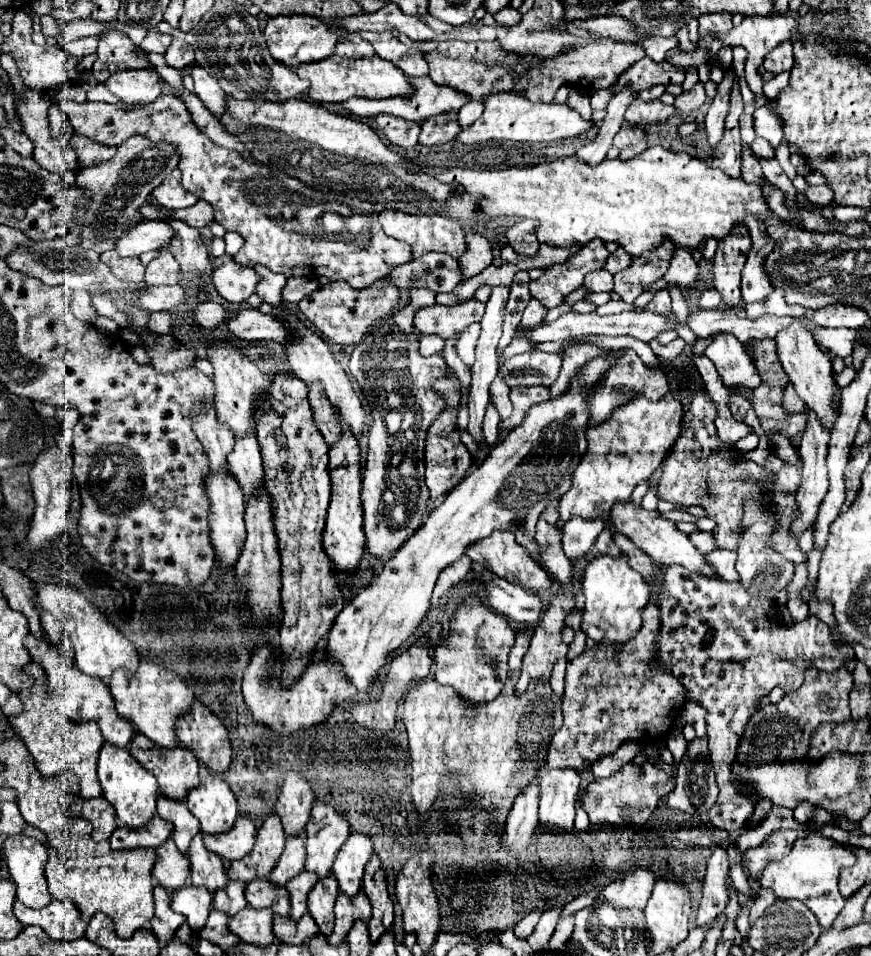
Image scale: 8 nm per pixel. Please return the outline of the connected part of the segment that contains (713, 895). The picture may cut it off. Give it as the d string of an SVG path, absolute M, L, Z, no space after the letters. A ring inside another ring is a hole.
M714 852L712 858L708 860L708 868L704 876L704 890L696 914L696 926L704 926L716 920L724 912L728 904L726 876L728 876L728 856L726 852Z

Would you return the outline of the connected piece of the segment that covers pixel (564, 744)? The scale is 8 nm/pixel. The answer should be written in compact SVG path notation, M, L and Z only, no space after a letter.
M650 600L644 608L642 628L638 634L628 640L624 646L614 650L612 644L598 644L598 648L586 648L580 656L568 662L566 668L566 688L562 698L562 714L564 726L552 736L548 744L546 764L548 768L574 768L578 772L586 772L596 764L600 758L614 754L622 742L634 740L640 744L654 744L666 740L674 730L678 716L686 704L686 688L672 676L670 668L658 662L656 658L656 634L662 626L660 608L656 600Z

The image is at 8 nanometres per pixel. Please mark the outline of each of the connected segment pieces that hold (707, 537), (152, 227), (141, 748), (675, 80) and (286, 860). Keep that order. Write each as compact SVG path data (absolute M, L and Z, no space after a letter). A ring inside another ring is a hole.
M694 532L690 536L690 542L696 546L696 550L700 550L702 554L708 554L716 548L716 542L714 542L714 536L712 532Z
M142 220L138 228L122 232L116 252L120 256L140 256L144 252L164 248L174 238L174 230L164 220Z
M142 734L134 736L132 752L136 754L136 750L142 760L142 766L156 776L162 796L184 800L186 792L198 786L198 760L192 750L182 746L162 748L148 742L148 738ZM142 740L146 742L142 744Z
M644 56L638 64L634 64L634 68L626 70L612 86L610 90L622 90L624 86L630 86L634 92L640 92L648 86L654 84L682 84L684 80L684 70L678 70L678 66L674 66L668 60L662 62L654 62L648 56Z
M288 836L284 852L282 852L278 864L274 866L274 870L270 872L270 878L276 884L284 886L292 876L296 876L298 872L304 870L304 862L306 862L304 838L302 836Z

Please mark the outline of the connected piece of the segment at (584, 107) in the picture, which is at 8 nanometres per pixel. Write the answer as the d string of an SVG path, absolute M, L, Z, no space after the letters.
M572 90L570 96L568 96L568 106L574 108L574 110L578 110L578 114L584 116L584 120L592 120L592 108L590 108L588 94Z

